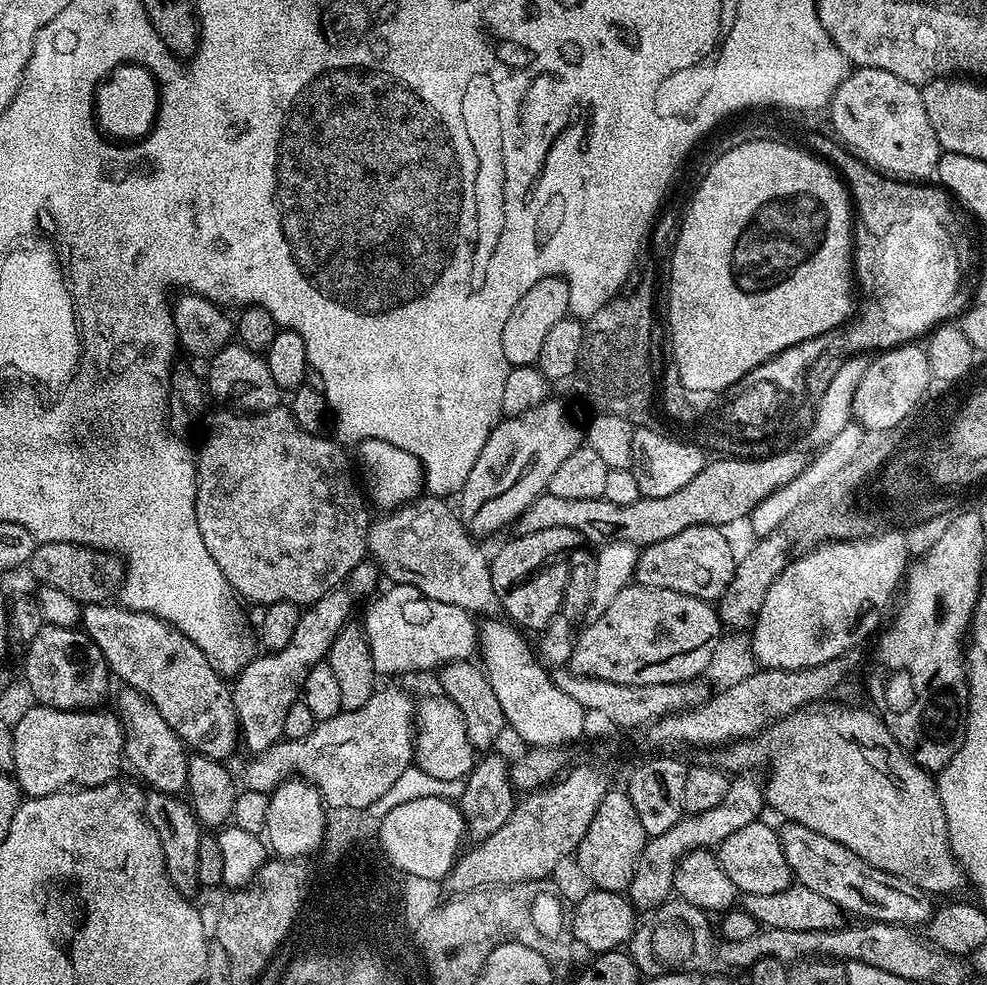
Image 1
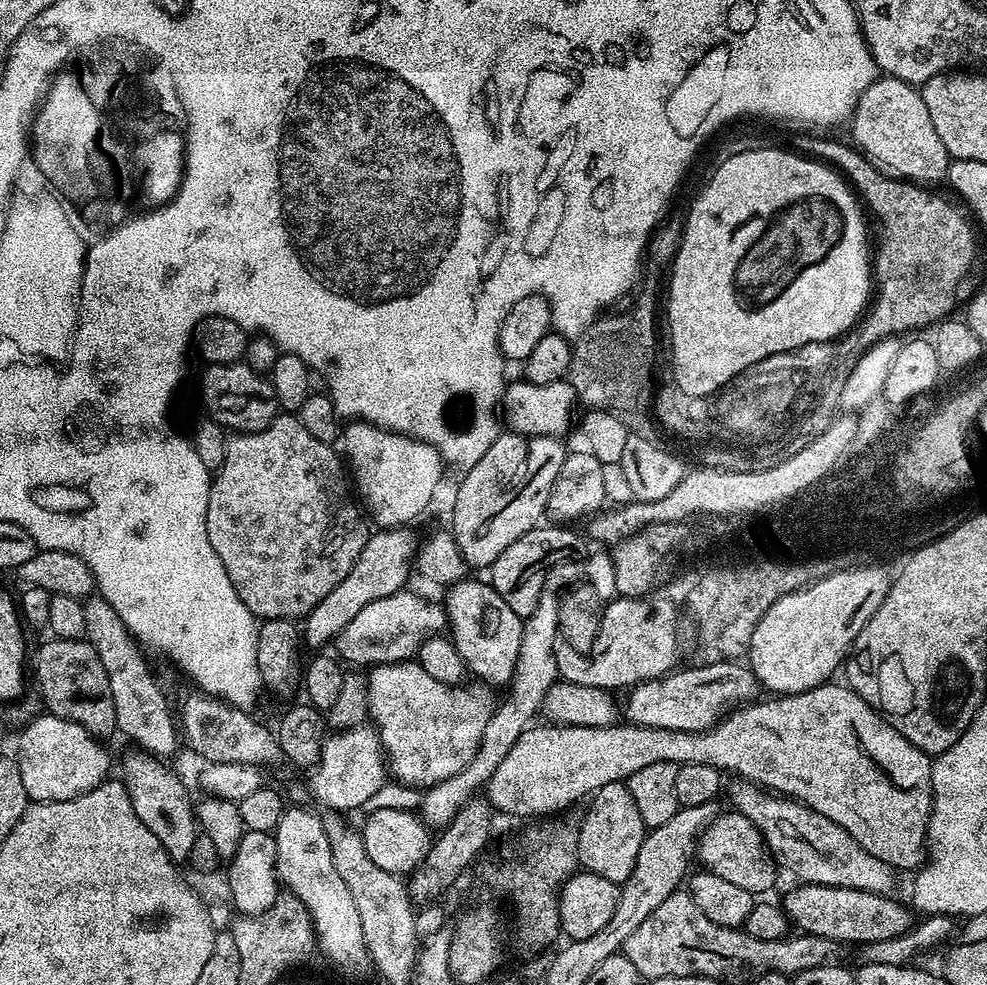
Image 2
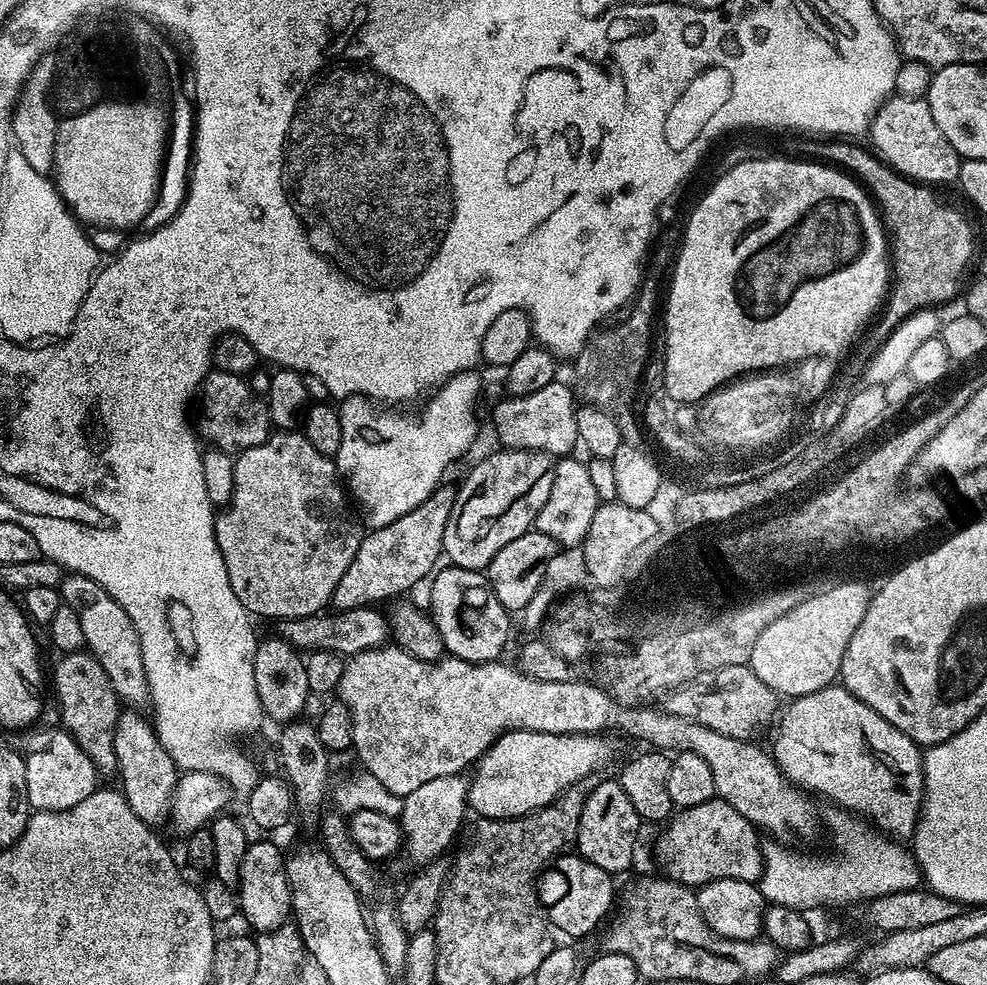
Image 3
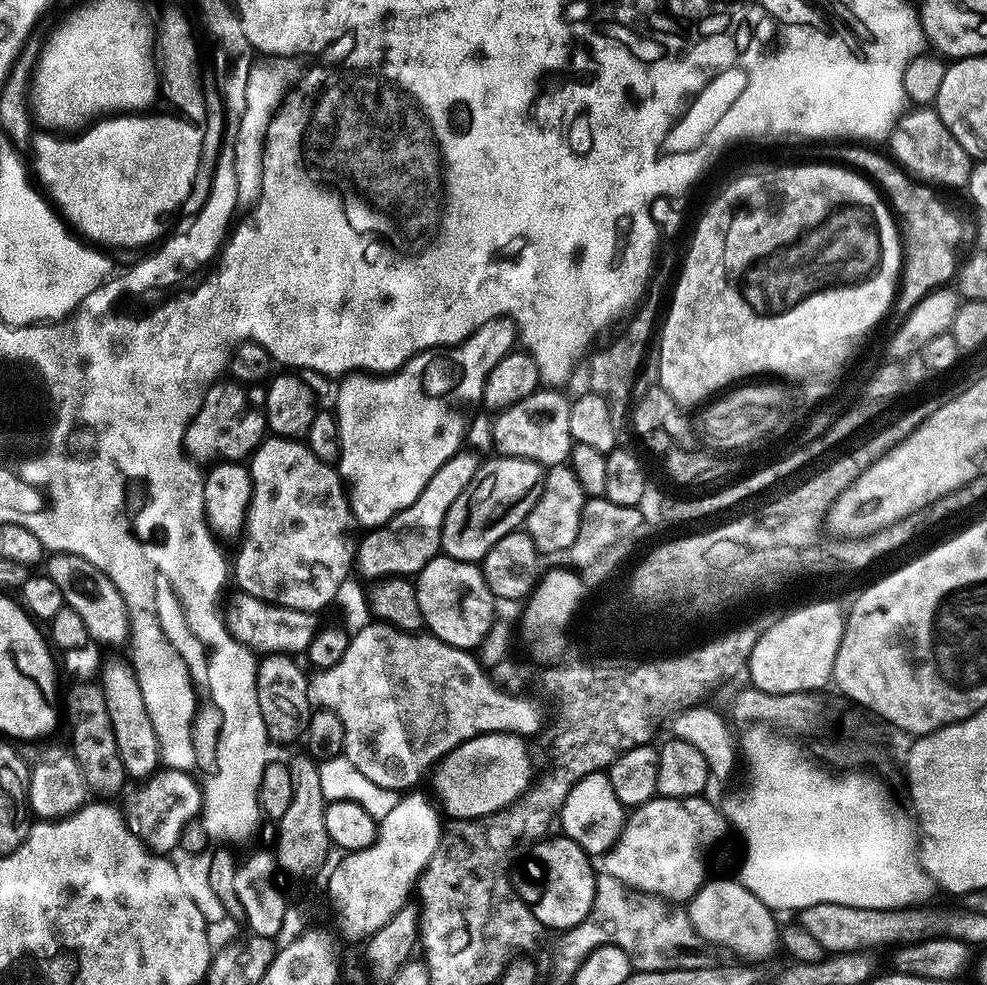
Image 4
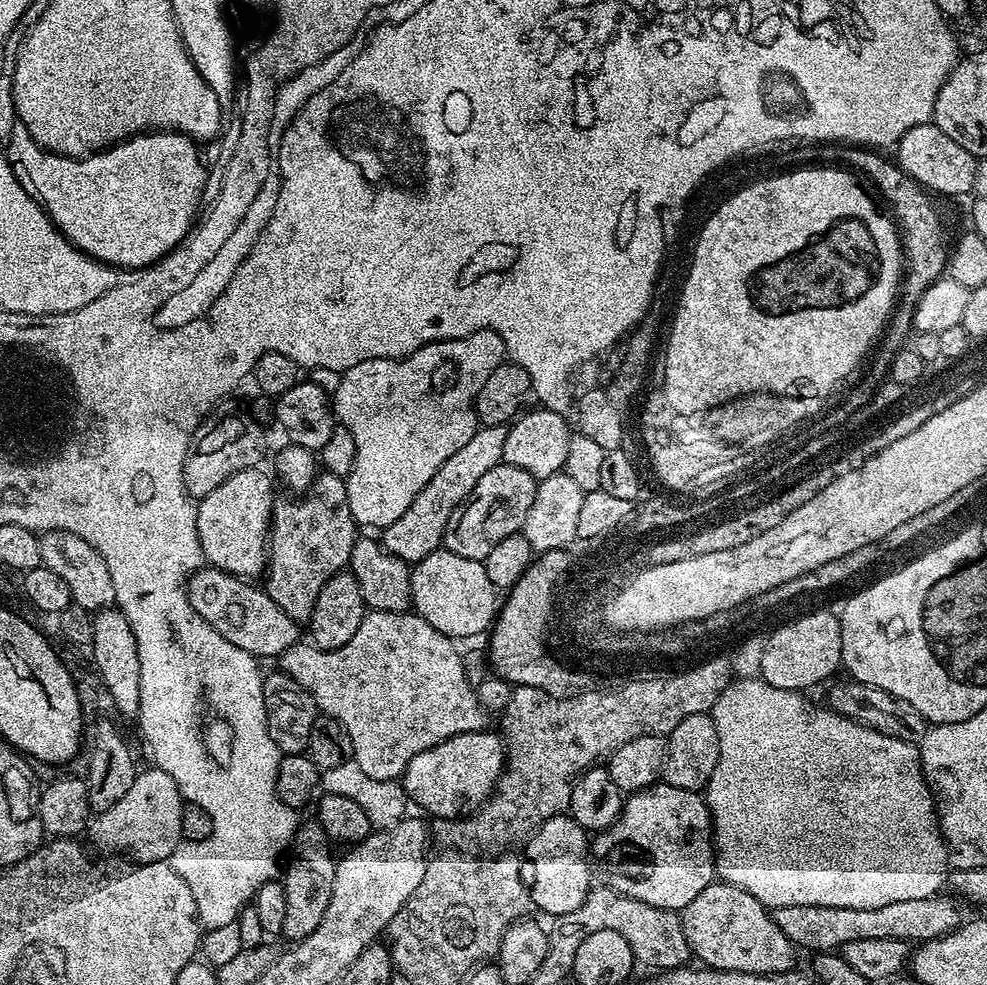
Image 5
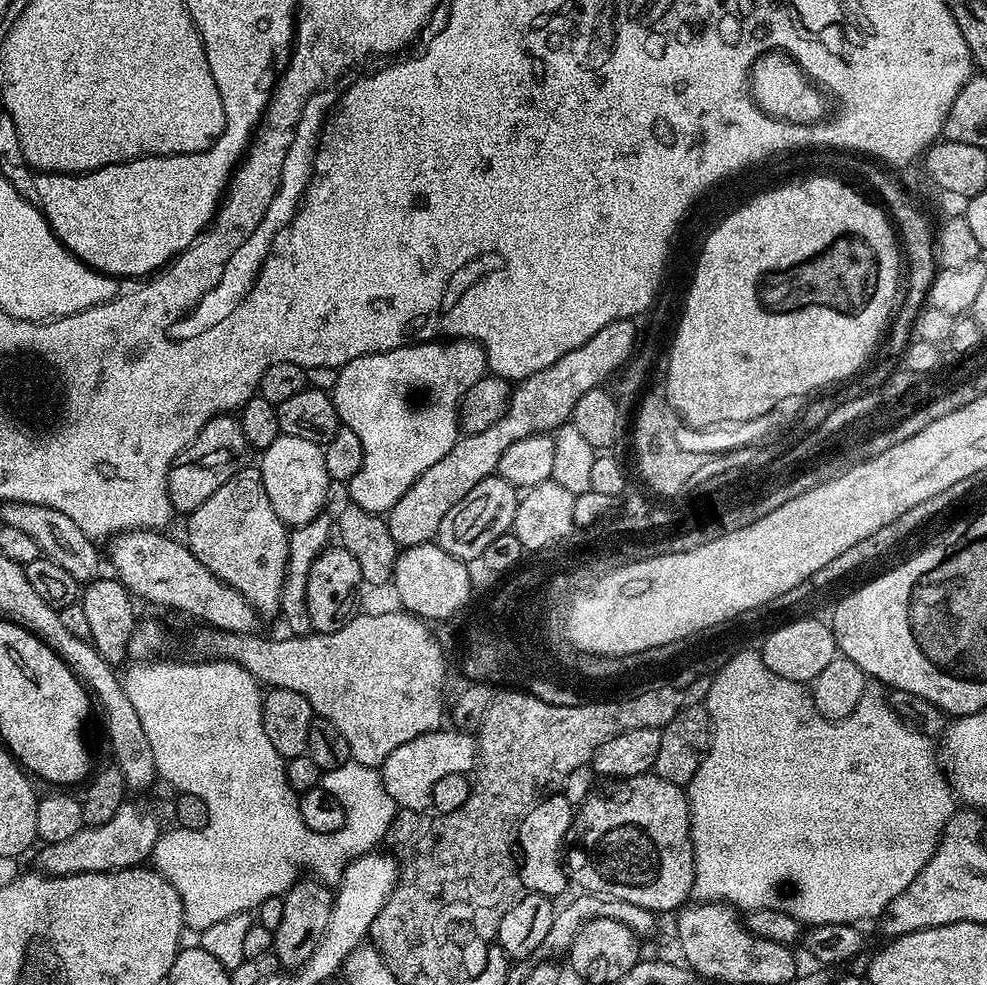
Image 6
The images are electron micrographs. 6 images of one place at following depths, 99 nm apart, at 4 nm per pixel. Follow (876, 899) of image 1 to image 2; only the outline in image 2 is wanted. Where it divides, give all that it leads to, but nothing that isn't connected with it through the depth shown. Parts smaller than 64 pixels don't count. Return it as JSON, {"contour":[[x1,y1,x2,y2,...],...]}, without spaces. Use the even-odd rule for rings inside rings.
{"contour":[[736,778,733,781,733,784,729,788,727,785,726,788,726,796,728,792,733,802,731,805,735,811,754,822,754,826,764,838,765,847,772,853,777,865,784,867,785,864,797,876,797,881,805,884,825,884,835,888,866,890,878,896,892,896,895,893,897,873,894,869,886,862,874,858,874,854,870,854,865,848,861,848,858,842,854,842,854,838,850,838,850,834,846,834,846,830,842,830,842,826,838,826,838,822,830,822,826,814,818,814,800,801,793,800,791,796,781,796,752,783,751,780]]}

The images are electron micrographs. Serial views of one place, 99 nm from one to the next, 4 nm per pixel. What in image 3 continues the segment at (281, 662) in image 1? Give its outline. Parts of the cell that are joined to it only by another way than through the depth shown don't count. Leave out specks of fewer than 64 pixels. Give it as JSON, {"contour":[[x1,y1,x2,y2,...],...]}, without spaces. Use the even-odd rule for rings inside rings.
{"contour":[[441,486,430,494,430,498,426,498,426,502,402,514,402,518,381,528,371,529,358,546,354,562,350,562,346,574,342,574,342,582,338,582,332,595,331,607,349,612,352,608,376,606,381,603,379,600,408,594,419,580,427,581,437,567,436,559,441,559,446,522,455,501,456,488]]}

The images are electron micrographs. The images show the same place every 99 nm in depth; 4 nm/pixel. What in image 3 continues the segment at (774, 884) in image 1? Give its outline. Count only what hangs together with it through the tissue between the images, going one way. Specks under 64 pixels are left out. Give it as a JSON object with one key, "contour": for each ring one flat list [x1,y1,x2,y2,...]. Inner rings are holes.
{"contour":[[722,798,681,808,664,826,664,833,656,840,656,860,668,871,665,873,669,880,689,886,703,886,711,880,756,882,764,873,764,852,760,848,761,837,756,825,742,818,742,814,738,814,738,810]]}

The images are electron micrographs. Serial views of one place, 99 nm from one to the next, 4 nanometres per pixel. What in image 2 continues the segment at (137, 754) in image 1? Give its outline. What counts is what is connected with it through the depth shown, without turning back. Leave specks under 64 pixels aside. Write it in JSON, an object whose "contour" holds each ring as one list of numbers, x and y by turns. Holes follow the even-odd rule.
{"contour":[[93,594,84,600,84,609,86,610,86,630,88,643,94,646,94,650,98,654,98,658,102,662,103,668,106,670,106,678,110,678,110,694,114,694,114,710,116,711,116,727,119,735,129,736,133,740,137,749,148,752,152,756,161,758,169,758,176,752,176,734,178,738,178,726,174,721,174,714,168,710,168,700,164,697,162,689,156,685,156,680,152,677,152,672,148,669,148,664,144,661,142,653,136,649,137,641,134,639,128,627,122,622,122,618,118,616,114,610,114,606,110,606,110,602,106,602,103,596]]}

